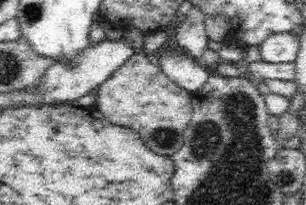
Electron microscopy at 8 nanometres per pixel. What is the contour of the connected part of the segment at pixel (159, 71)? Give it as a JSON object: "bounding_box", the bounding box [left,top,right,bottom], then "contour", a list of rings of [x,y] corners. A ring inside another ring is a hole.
{"bounding_box":[94,53,193,157],"contour":[[[134,53],[128,61],[98,86],[95,94],[94,105],[103,113],[103,117],[114,125],[124,125],[124,127],[135,129],[142,136],[143,141],[148,143],[148,149],[152,149],[154,153],[171,157],[182,147],[185,137],[184,129],[189,124],[193,112],[191,94],[170,80],[160,65],[150,61],[150,57],[142,53]]]}

